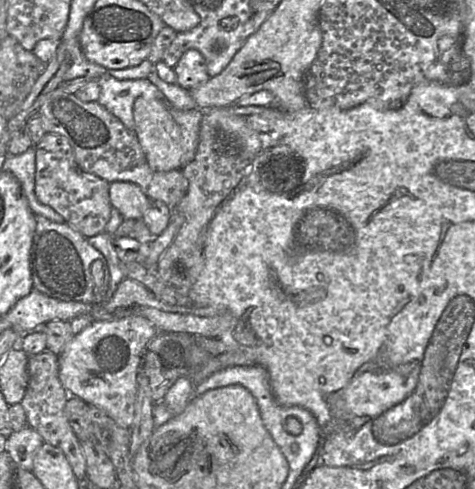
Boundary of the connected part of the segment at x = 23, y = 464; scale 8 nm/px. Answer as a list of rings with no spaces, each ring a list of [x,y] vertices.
[[[28,425],[7,435],[5,451],[16,468],[32,472],[35,455],[43,443],[42,436]]]

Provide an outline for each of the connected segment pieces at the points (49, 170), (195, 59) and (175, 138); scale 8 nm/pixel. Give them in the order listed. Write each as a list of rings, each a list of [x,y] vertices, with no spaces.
[[[46,133],[35,145],[35,196],[44,205],[60,214],[66,223],[86,238],[105,231],[113,209],[110,183],[83,172],[77,165],[68,140],[55,133]]]
[[[196,50],[186,51],[173,68],[177,84],[185,90],[198,88],[210,79],[203,56]]]
[[[138,97],[134,102],[133,115],[134,131],[147,162],[154,171],[167,172],[183,168],[187,163],[190,163],[185,161],[180,127],[163,101]]]

